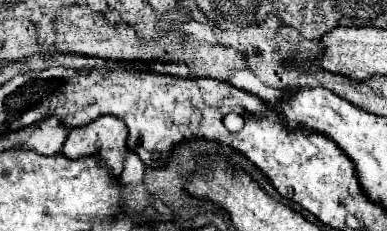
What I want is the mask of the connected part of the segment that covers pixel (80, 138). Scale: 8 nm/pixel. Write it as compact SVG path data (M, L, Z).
M100 116L86 126L72 128L64 142L64 156L76 160L84 156L98 156L114 178L120 176L124 166L126 124L114 116Z

